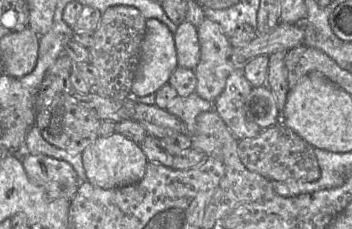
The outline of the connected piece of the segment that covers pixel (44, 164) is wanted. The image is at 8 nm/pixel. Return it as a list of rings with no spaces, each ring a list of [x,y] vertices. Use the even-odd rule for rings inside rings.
[[[25,153],[21,162],[28,178],[43,187],[50,197],[69,201],[75,197],[80,182],[77,173],[66,161]]]

